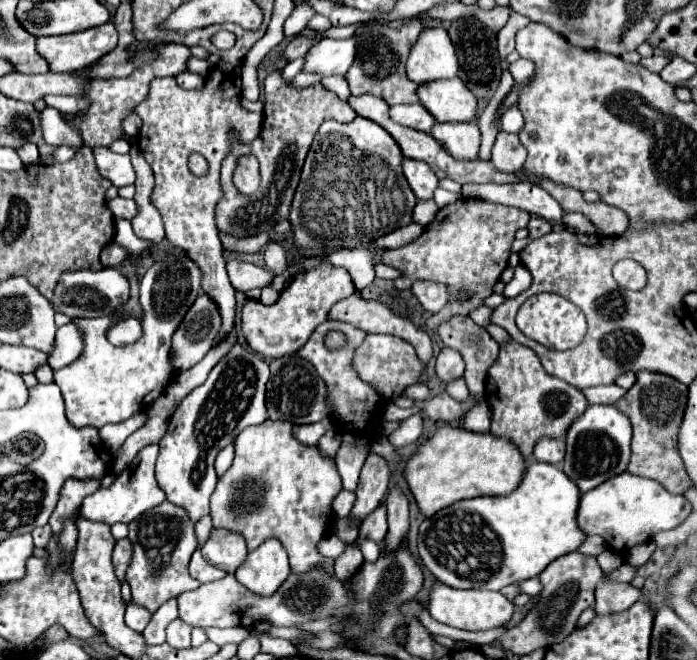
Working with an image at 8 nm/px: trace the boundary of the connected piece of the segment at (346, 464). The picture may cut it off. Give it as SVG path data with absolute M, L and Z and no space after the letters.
M350 432L342 434L342 446L336 452L334 460L336 460L338 472L342 476L344 490L352 490L352 492L356 490L362 464L366 460L368 452L370 452L368 444L370 442L364 436L356 436L356 434L350 434Z

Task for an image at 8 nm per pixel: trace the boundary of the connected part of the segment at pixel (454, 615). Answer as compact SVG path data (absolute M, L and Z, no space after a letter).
M440 582L434 584L428 600L428 612L434 620L460 628L460 630L490 630L506 626L512 618L514 604L502 596L500 592L486 592L486 590L452 590L450 586L444 586Z

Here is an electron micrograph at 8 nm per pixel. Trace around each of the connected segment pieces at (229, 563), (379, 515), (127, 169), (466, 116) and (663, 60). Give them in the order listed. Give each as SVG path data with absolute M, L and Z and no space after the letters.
M212 530L208 542L202 546L202 554L210 564L218 566L226 574L234 574L246 560L248 550L244 538L238 534L228 534L228 530Z
M382 504L364 518L364 522L360 526L360 536L370 538L370 540L380 544L384 540L386 532L388 532L388 524L386 524L386 510L384 510L384 504Z
M98 146L92 152L94 152L94 160L96 160L96 168L100 176L110 180L118 188L134 184L136 176L134 176L134 168L130 164L128 154L116 154L104 146Z
M460 78L426 82L420 86L418 96L438 122L472 122L476 118L476 96Z
M650 56L650 58L642 58L640 64L642 64L642 66L648 66L650 70L660 72L666 64L670 64L670 56Z

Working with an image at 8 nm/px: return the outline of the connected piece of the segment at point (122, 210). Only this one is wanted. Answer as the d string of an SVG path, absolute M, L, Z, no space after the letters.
M114 198L110 202L106 202L106 206L112 210L112 214L116 218L124 218L124 220L132 220L138 214L138 206L134 200L126 200L126 198Z

